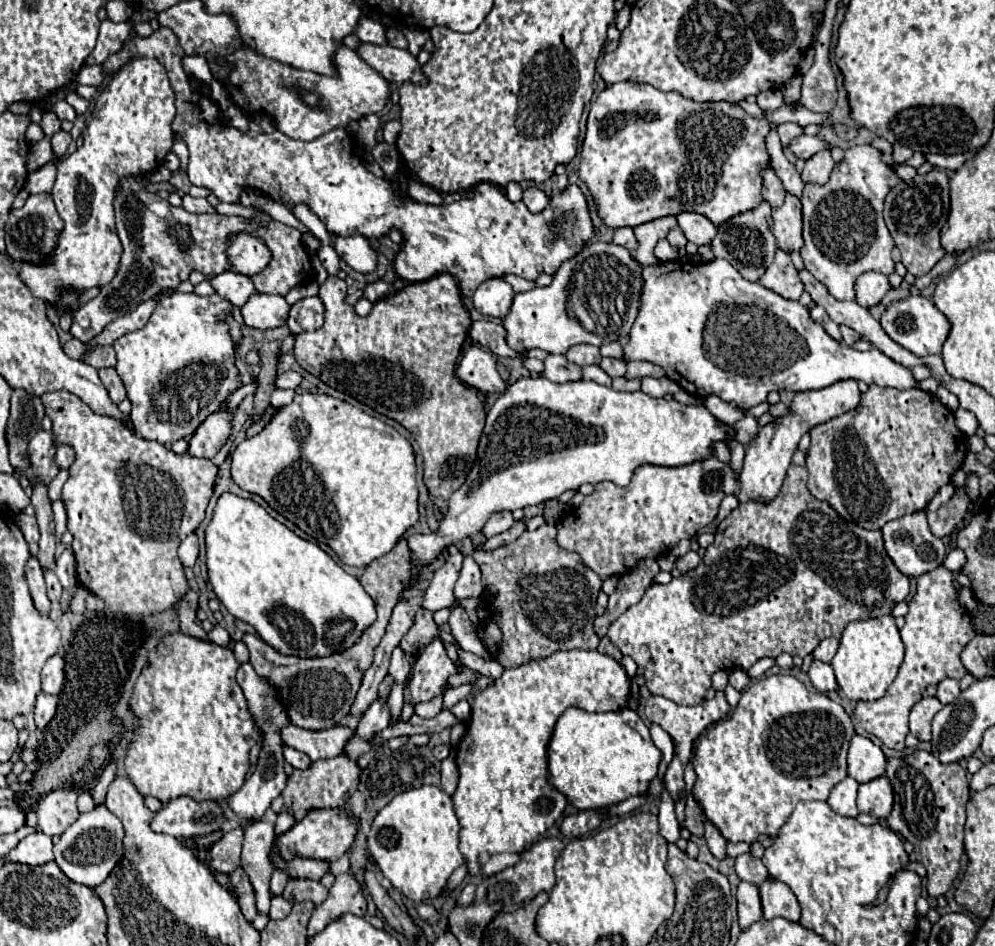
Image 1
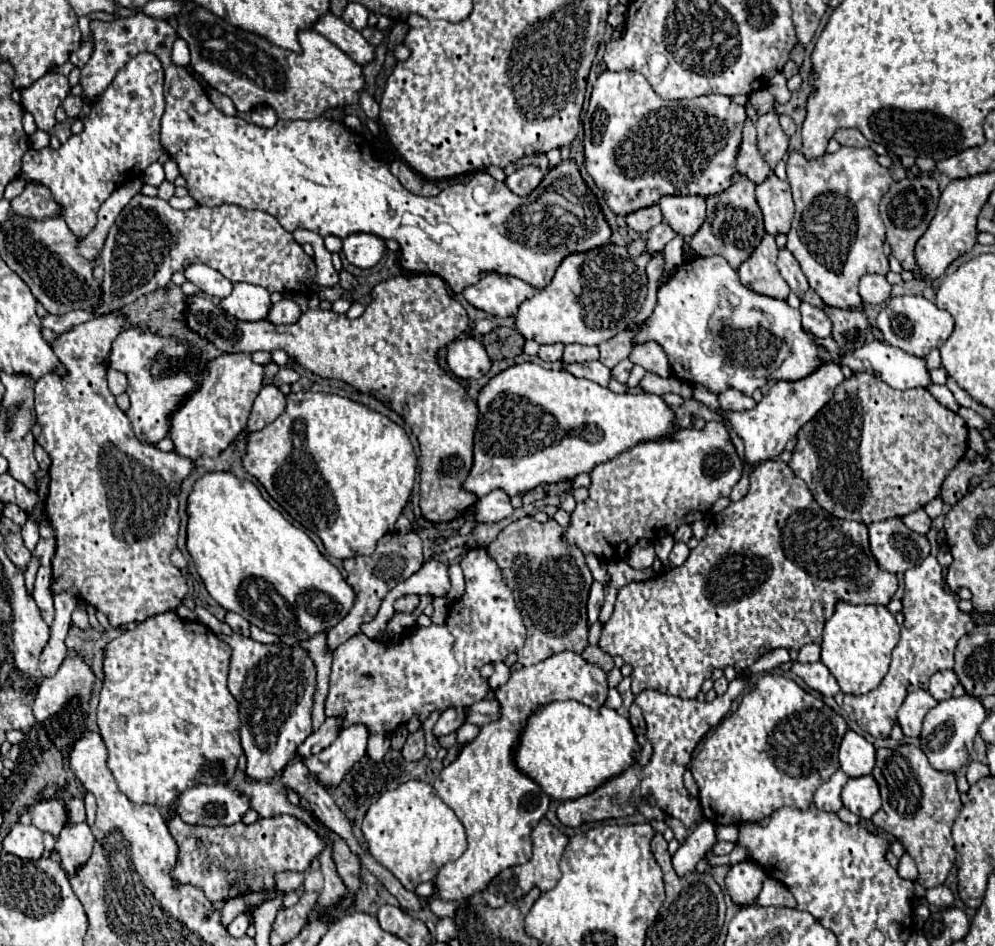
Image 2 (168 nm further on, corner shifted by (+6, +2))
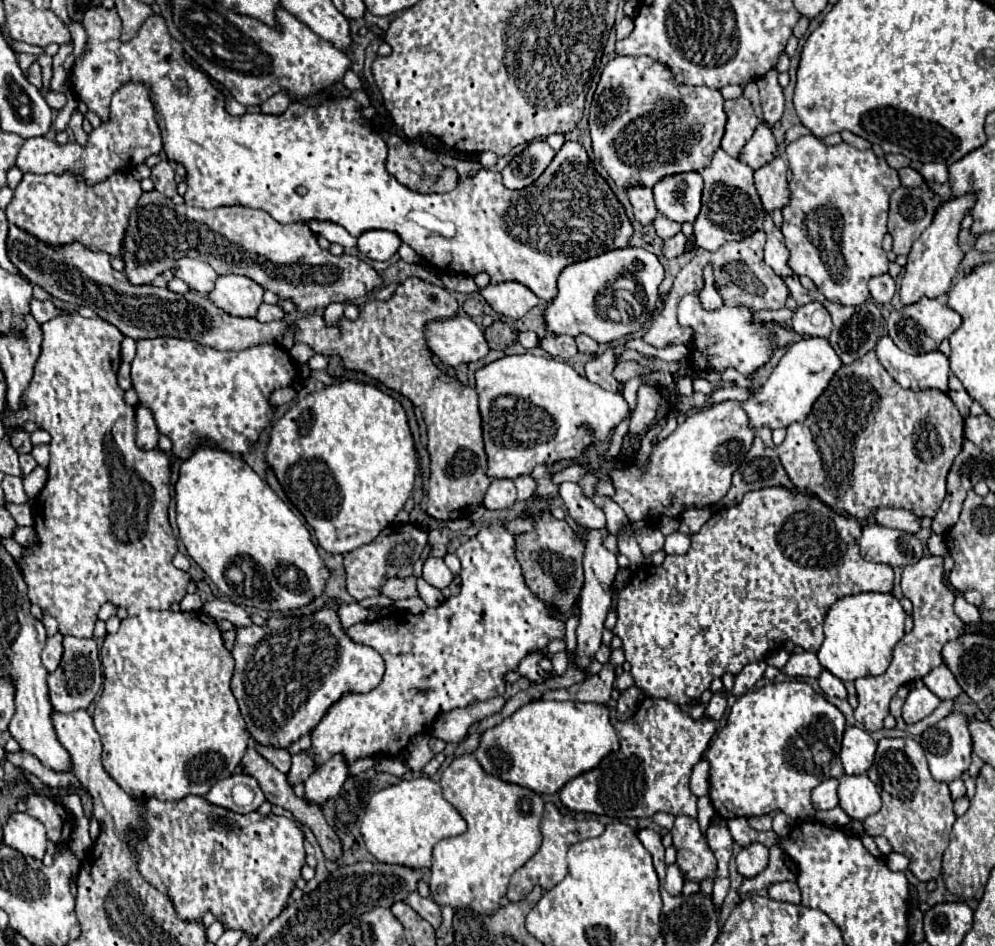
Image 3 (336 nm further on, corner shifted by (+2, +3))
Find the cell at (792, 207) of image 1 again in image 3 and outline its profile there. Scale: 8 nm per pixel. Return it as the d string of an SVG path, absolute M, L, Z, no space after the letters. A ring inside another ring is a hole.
M780 157L770 161L770 165L764 165L762 169L754 171L756 189L766 213L772 213L774 209L784 209L790 203L792 193L788 187L786 171L788 171L788 165Z

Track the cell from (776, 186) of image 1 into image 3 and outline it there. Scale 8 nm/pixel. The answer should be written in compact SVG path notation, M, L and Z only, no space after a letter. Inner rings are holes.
M746 97L726 101L726 113L728 113L728 125L726 125L726 137L722 139L722 149L730 157L740 159L744 145L750 141L758 125L758 117L754 115L754 109Z

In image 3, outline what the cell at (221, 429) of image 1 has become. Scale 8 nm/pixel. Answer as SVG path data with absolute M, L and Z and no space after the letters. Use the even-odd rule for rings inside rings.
M156 337L138 341L136 347L138 351L132 361L132 387L136 389L140 403L154 413L158 431L172 439L172 453L182 461L192 457L200 447L222 449L236 455L250 451L260 431L272 419L274 409L268 405L270 393L292 385L298 375L290 355L278 349L278 345L258 345L244 351L218 351L194 341Z

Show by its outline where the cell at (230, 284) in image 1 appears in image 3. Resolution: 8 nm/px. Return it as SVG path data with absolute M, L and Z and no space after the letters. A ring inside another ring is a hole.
M184 257L184 259L178 259L176 265L174 265L174 275L182 281L186 281L190 285L190 289L198 291L198 293L210 293L216 285L216 279L218 279L218 273L204 261L198 261L198 259L190 259L190 257Z

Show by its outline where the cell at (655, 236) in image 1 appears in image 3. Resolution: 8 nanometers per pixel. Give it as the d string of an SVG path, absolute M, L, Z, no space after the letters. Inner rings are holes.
M642 187L628 189L628 197L630 197L630 203L632 203L632 211L634 211L636 221L640 221L644 227L652 225L652 221L658 215L652 189L642 189Z

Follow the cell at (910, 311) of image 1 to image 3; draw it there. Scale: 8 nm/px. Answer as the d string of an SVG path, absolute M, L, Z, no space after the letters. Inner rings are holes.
M922 297L918 303L904 305L902 309L894 309L886 321L886 329L890 339L906 353L920 355L920 353L930 353L938 351L938 345L948 339L956 329L960 327L960 315L952 311L946 303L940 299L928 299Z

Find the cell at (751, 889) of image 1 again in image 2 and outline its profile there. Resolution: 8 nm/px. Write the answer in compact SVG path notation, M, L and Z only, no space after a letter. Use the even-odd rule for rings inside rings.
M746 858L744 862L730 866L730 872L726 876L726 888L738 906L746 906L756 900L764 880L766 870L752 858Z

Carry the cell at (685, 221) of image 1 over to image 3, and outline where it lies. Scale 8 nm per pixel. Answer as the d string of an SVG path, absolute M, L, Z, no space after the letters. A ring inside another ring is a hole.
M700 173L664 177L658 185L654 185L654 201L658 211L676 223L692 223L700 213L702 185L704 181Z

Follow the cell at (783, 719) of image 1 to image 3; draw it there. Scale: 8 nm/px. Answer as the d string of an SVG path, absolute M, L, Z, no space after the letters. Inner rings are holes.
M804 681L768 683L738 697L730 707L726 727L718 731L706 751L706 761L710 763L710 801L716 815L728 821L734 817L758 817L782 811L796 823L812 821L816 815L812 789L824 779L844 775L840 763L844 729L844 715Z

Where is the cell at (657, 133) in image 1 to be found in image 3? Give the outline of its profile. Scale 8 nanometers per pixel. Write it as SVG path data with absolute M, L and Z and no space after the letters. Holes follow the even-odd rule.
M614 57L602 71L590 107L590 135L594 155L600 159L602 167L614 179L618 189L630 189L638 185L654 187L668 175L690 171L700 173L710 165L712 155L724 137L728 121L724 103L726 99L718 89L690 89L686 85L678 85L672 73L664 65L650 61L650 57Z

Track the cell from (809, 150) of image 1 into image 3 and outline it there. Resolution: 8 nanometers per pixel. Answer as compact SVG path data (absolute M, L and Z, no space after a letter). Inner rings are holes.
M760 121L752 139L746 143L742 161L748 163L752 169L760 169L768 165L774 157L778 157L778 145L776 145L772 127L766 121Z

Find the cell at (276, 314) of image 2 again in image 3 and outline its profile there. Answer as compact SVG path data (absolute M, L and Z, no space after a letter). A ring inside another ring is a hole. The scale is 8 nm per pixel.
M262 303L262 305L260 305L260 309L258 309L256 319L258 319L258 321L280 321L280 319L284 319L284 315L286 315L286 313L284 313L284 309L282 309L282 307Z

